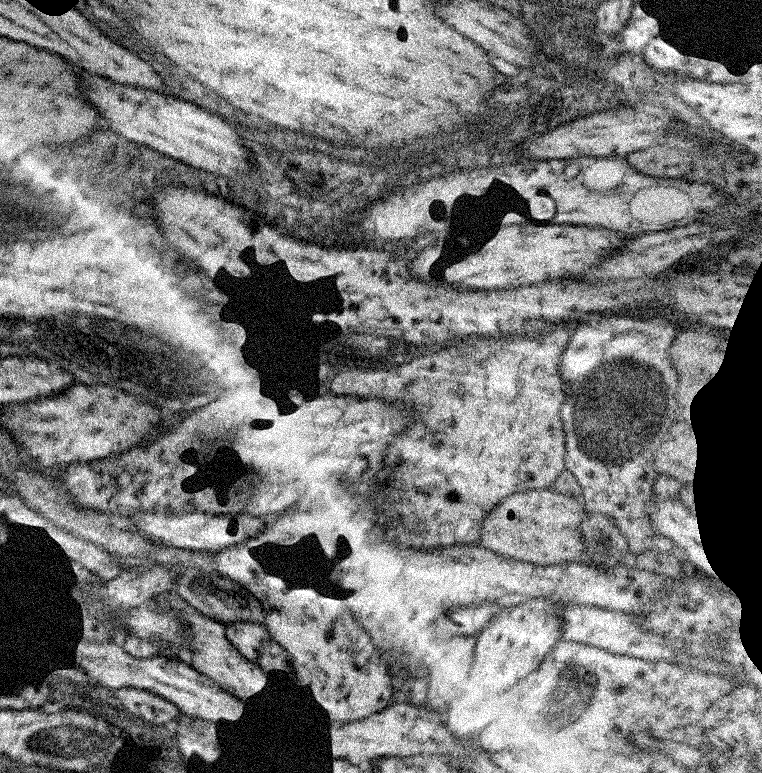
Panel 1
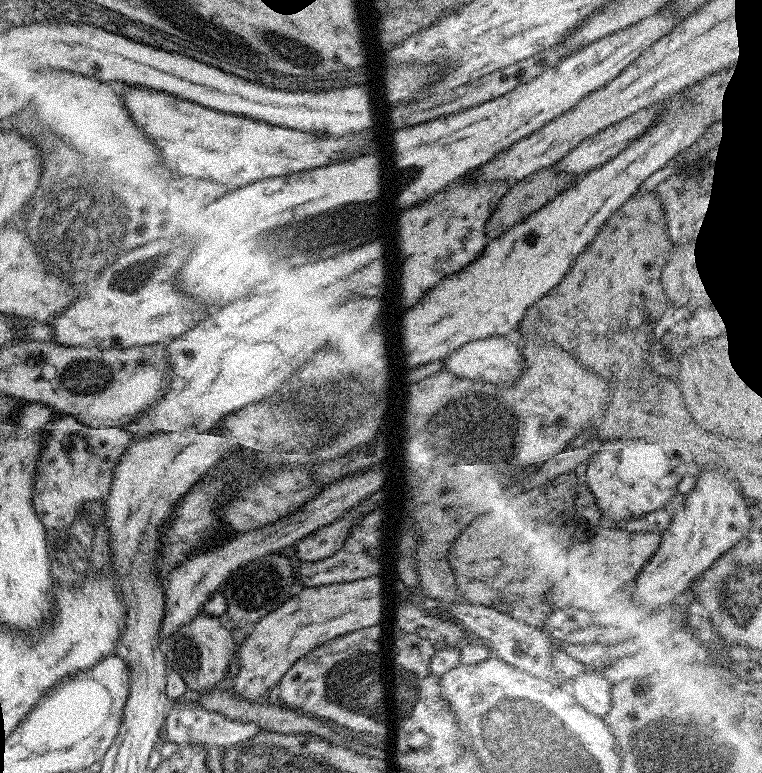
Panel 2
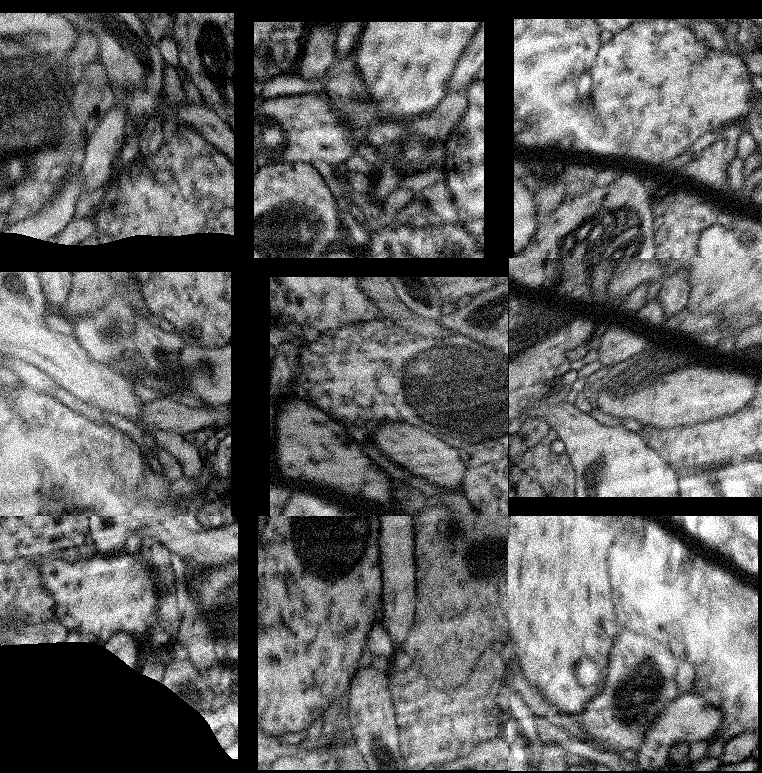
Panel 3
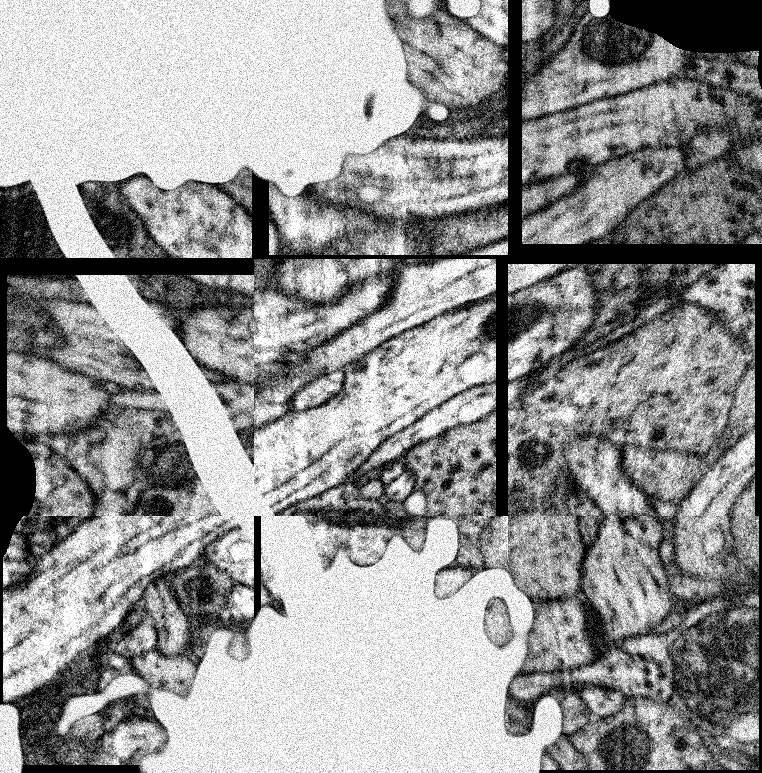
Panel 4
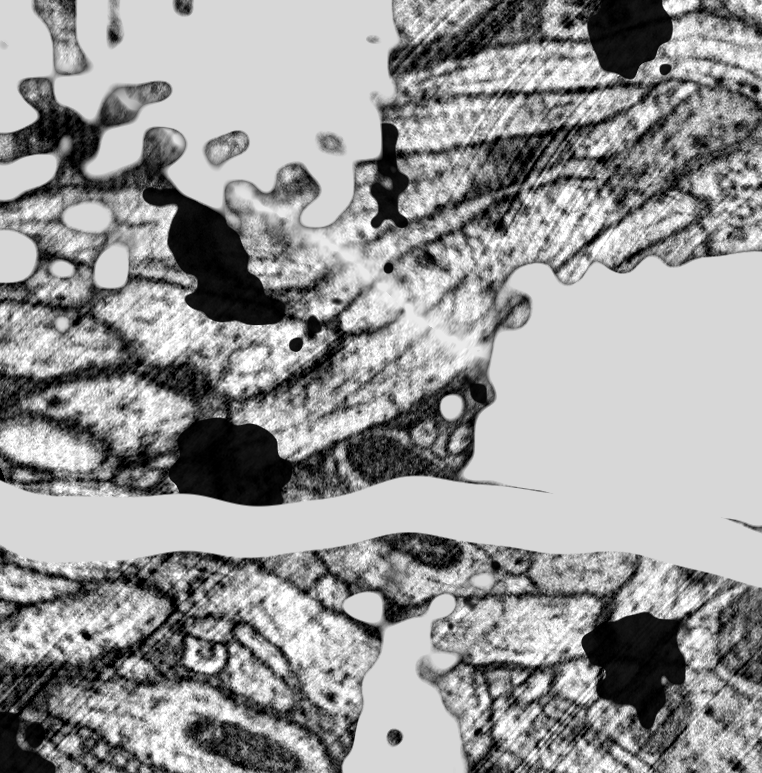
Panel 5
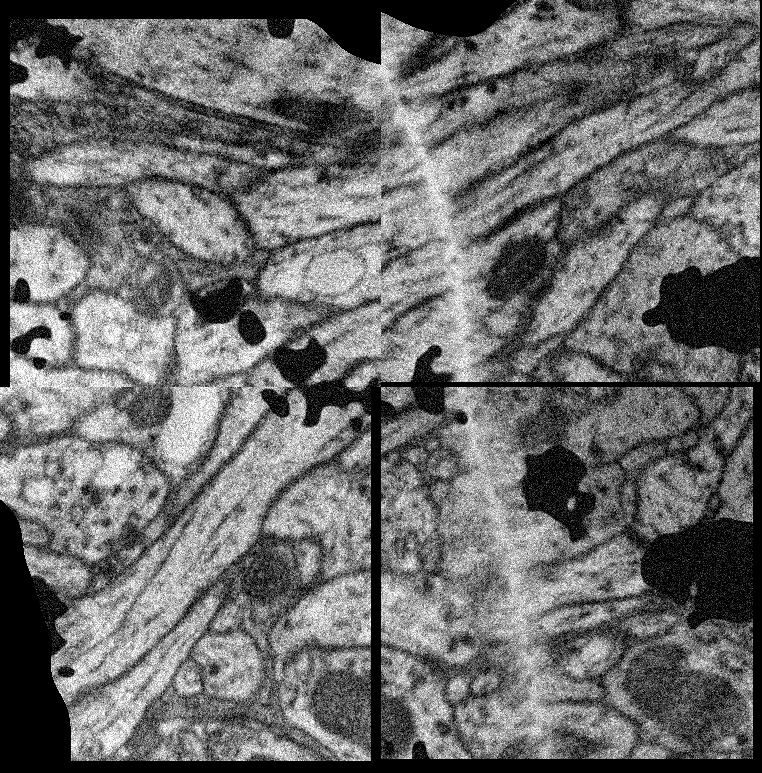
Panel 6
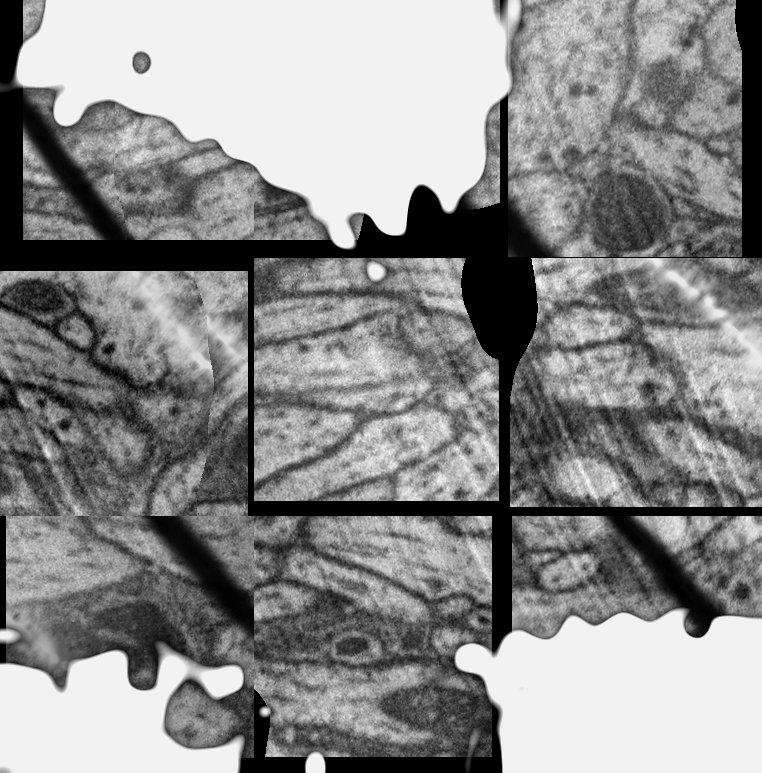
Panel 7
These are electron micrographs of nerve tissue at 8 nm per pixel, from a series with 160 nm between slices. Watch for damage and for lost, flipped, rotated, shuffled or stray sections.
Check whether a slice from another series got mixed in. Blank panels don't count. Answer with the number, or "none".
3

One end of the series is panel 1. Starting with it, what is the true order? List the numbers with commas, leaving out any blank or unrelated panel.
1, 7, 5, 4, 6, 2

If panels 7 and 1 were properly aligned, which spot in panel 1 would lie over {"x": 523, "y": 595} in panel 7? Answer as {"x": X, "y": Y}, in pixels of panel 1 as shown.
{"x": 203, "y": 411}

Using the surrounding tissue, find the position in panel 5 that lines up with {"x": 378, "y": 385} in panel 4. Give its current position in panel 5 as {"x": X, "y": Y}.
{"x": 430, "y": 298}

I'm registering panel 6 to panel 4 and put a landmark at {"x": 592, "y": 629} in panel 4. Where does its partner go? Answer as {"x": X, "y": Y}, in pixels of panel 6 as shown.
{"x": 628, "y": 573}

